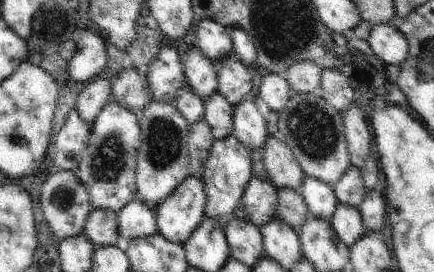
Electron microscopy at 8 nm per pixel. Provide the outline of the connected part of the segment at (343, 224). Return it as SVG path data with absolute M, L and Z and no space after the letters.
M339 203L330 223L336 236L348 249L365 235L366 230L358 208Z

